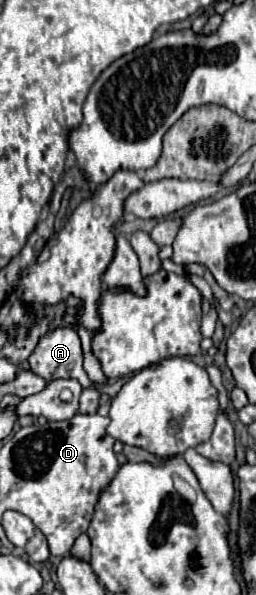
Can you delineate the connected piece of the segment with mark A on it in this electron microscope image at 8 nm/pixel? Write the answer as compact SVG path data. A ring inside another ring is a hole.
M61 328L61 330L53 330L53 332L45 334L45 336L39 340L35 352L31 354L29 366L31 366L31 372L41 376L47 381L69 378L79 380L83 388L97 386L101 392L109 394L111 398L119 392L119 388L121 388L123 382L125 382L123 378L117 378L117 380L113 380L113 384L99 386L99 384L95 384L95 382L91 382L91 380L87 378L87 374L85 374L85 370L83 370L83 350L81 350L81 340L79 340L79 336L77 336L77 332L75 332L73 328Z

